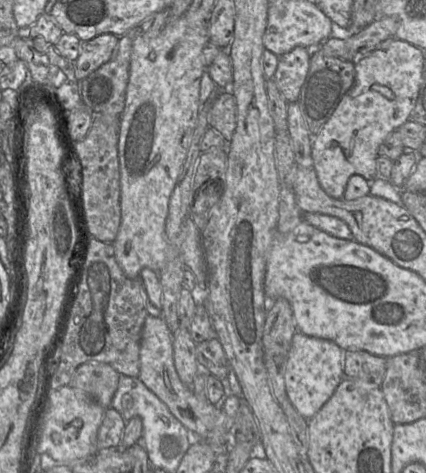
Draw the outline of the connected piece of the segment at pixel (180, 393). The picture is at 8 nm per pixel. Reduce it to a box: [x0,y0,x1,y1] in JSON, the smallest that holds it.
[138,315,219,438]

